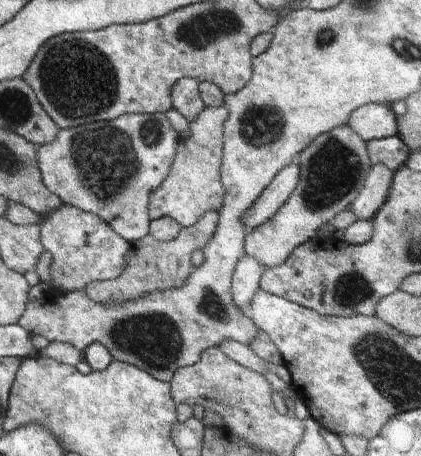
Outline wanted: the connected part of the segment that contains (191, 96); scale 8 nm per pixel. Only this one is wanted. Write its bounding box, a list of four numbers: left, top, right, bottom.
[171,77,205,122]

